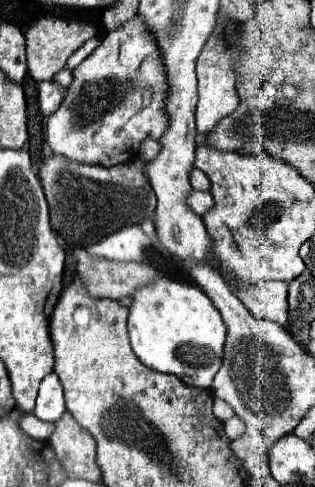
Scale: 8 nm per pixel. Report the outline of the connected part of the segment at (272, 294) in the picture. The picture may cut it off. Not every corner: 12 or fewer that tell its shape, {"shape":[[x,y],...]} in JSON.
{"shape":[[226,282],[256,318],[286,326],[286,284],[240,288]]}

